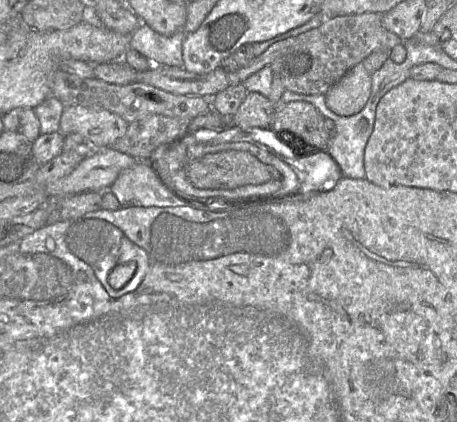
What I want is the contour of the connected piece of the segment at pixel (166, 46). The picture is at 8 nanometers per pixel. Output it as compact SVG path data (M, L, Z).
M140 23L130 35L129 48L138 51L152 65L169 65L184 68L182 44L188 34L182 29L173 35L164 36L148 25Z

